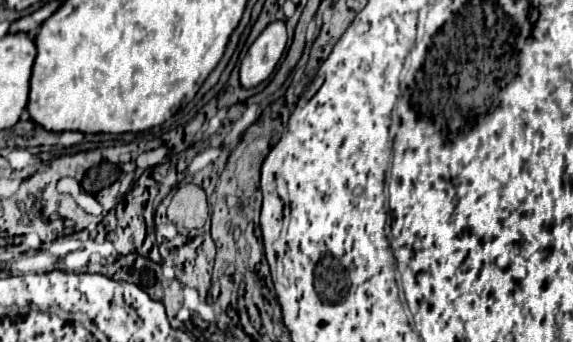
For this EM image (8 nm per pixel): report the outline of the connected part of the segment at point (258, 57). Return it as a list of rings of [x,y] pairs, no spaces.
[[[284,21],[270,23],[260,33],[260,37],[252,43],[246,57],[242,59],[240,85],[244,89],[252,89],[252,87],[260,85],[262,81],[266,81],[272,75],[272,71],[274,71],[278,59],[282,57],[284,49],[286,49]]]

